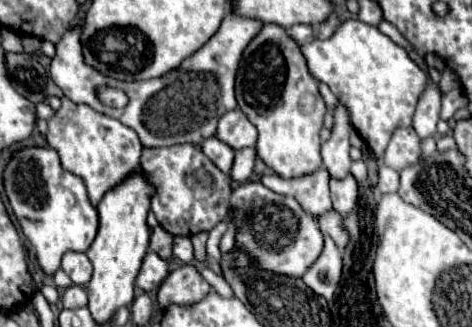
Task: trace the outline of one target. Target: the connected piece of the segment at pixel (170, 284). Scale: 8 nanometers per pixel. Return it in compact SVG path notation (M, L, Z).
M181 265L179 269L171 271L157 293L157 303L161 309L169 307L171 303L177 305L191 305L201 301L211 291L209 283L203 279L197 265Z

